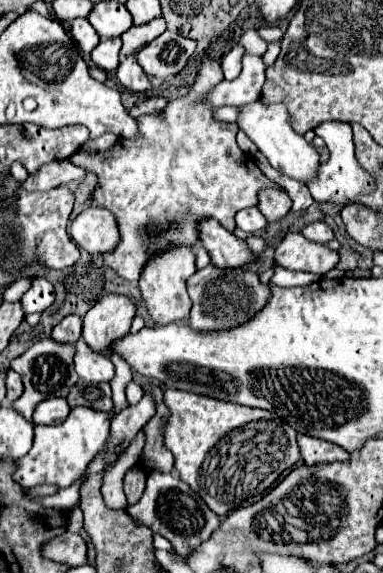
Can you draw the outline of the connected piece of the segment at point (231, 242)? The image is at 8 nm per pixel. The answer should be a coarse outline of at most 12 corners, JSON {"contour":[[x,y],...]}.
{"contour":[[215,219],[199,225],[201,245],[219,269],[257,259],[245,241]]}

